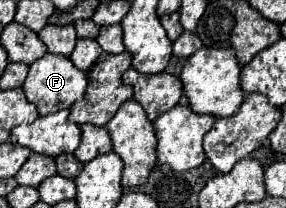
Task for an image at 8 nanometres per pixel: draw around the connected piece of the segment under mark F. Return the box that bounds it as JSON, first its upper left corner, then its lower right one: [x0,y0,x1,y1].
[23,54,87,116]

